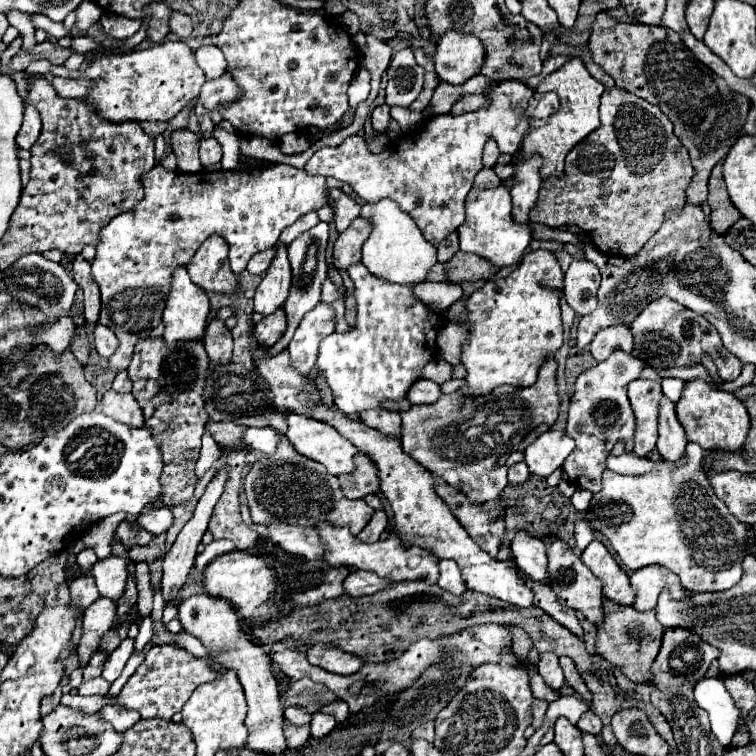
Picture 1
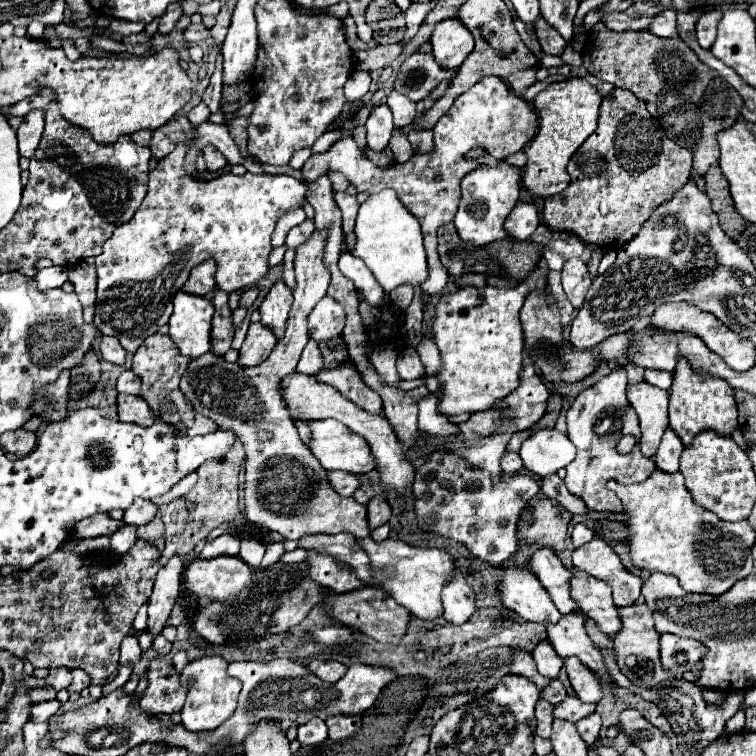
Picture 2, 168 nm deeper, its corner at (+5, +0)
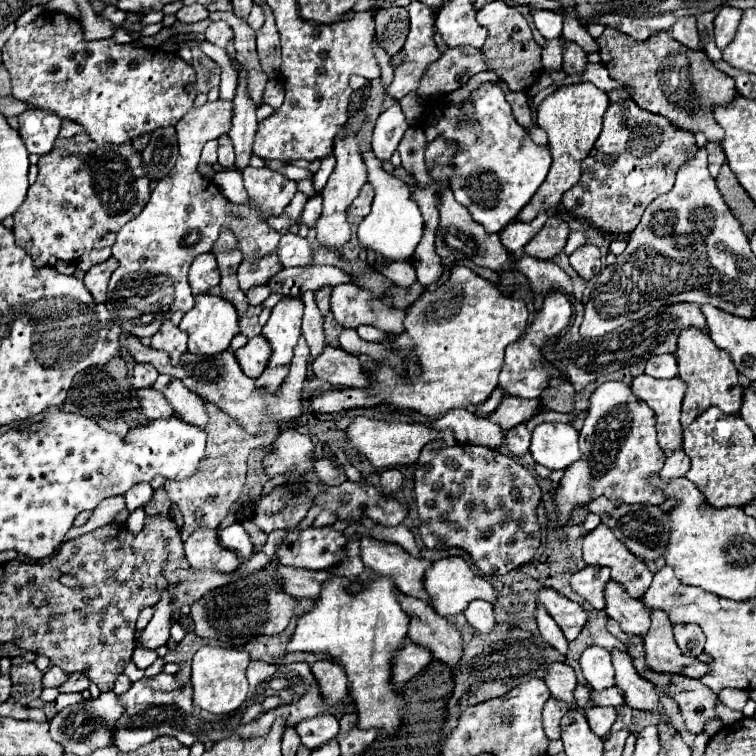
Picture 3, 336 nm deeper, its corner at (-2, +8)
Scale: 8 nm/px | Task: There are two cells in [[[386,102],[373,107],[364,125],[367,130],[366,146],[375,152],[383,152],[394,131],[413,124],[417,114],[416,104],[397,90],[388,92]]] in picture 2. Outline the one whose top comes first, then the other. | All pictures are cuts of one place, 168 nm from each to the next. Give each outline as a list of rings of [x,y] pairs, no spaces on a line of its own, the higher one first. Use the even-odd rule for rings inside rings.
[[[392,89],[388,92],[386,102],[386,106],[389,106],[392,112],[397,130],[413,124],[417,111],[416,104],[410,98]]]
[[[380,104],[373,107],[371,115],[364,125],[367,135],[367,147],[375,152],[383,152],[392,139],[396,126],[389,106]]]

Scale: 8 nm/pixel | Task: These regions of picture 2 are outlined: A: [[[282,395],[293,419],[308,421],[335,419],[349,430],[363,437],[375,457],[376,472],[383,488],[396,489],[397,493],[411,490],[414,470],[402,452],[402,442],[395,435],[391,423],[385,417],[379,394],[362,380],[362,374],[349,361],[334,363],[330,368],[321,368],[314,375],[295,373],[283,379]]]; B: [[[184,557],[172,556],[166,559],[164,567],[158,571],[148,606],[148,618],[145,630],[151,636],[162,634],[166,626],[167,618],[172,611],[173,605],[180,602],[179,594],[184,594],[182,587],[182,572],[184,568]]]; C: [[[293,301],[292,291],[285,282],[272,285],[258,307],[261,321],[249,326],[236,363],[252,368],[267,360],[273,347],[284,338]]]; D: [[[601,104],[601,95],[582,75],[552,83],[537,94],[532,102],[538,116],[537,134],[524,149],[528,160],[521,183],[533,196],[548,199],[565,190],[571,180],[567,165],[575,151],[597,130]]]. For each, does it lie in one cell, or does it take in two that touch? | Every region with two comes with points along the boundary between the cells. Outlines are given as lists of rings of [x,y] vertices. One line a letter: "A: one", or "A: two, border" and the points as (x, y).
A: two, border (314, 375), (319, 381), (332, 385), (342, 395), (348, 397), (367, 411), (381, 413)
B: one
C: two, border (259, 322), (263, 323), (278, 340)
D: one

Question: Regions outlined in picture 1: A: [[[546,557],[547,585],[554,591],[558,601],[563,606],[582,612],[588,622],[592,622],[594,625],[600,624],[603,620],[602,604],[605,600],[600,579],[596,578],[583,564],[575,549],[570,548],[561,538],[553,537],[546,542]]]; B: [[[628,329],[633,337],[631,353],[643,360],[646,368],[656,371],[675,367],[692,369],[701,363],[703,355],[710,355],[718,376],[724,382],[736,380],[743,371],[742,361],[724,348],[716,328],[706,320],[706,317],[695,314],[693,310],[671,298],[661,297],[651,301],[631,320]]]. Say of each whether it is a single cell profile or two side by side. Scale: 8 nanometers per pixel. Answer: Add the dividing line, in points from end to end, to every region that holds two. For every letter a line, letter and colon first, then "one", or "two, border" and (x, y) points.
A: one
B: one

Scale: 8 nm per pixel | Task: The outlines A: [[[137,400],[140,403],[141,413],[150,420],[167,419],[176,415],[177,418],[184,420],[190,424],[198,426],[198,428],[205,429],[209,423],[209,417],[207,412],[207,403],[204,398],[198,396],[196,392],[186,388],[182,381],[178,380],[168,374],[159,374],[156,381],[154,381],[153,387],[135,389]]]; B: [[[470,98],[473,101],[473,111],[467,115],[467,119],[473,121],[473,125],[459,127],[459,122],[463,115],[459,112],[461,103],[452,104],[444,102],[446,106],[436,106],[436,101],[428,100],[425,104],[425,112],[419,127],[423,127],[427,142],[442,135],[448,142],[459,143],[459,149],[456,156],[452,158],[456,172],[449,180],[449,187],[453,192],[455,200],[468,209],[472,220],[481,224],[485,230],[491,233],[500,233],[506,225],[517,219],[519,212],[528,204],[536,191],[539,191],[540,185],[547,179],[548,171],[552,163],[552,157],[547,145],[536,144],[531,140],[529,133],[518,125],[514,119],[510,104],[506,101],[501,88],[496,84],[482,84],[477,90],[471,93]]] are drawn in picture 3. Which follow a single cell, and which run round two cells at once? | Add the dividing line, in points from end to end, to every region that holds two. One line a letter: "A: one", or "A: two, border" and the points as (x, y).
A: two, border (152, 387), (163, 396), (174, 414)
B: one

